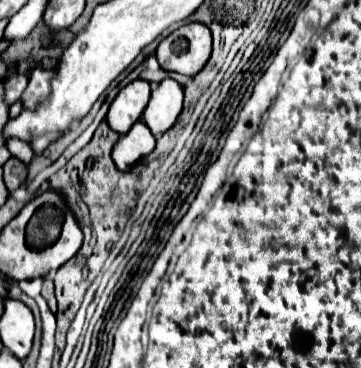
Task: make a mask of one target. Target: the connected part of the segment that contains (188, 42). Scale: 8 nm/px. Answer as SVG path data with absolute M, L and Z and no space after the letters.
M186 24L164 38L156 50L162 70L196 76L212 52L212 34L204 24Z

